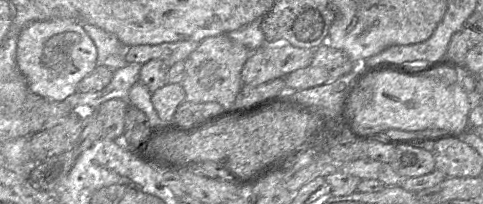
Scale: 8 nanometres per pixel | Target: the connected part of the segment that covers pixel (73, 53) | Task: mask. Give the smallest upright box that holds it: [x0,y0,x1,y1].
[16,19,96,102]

